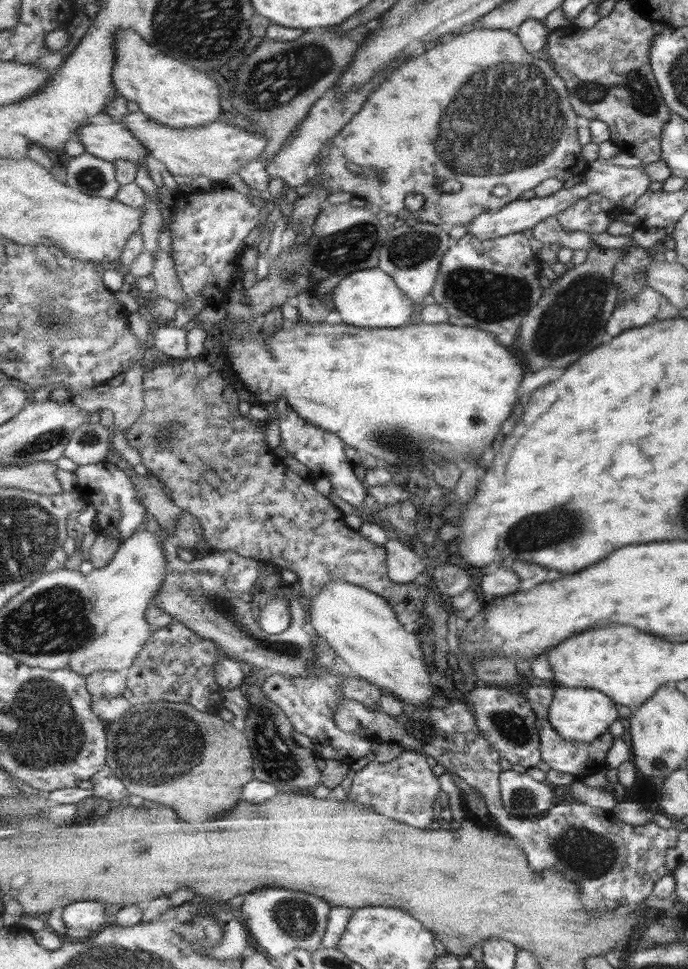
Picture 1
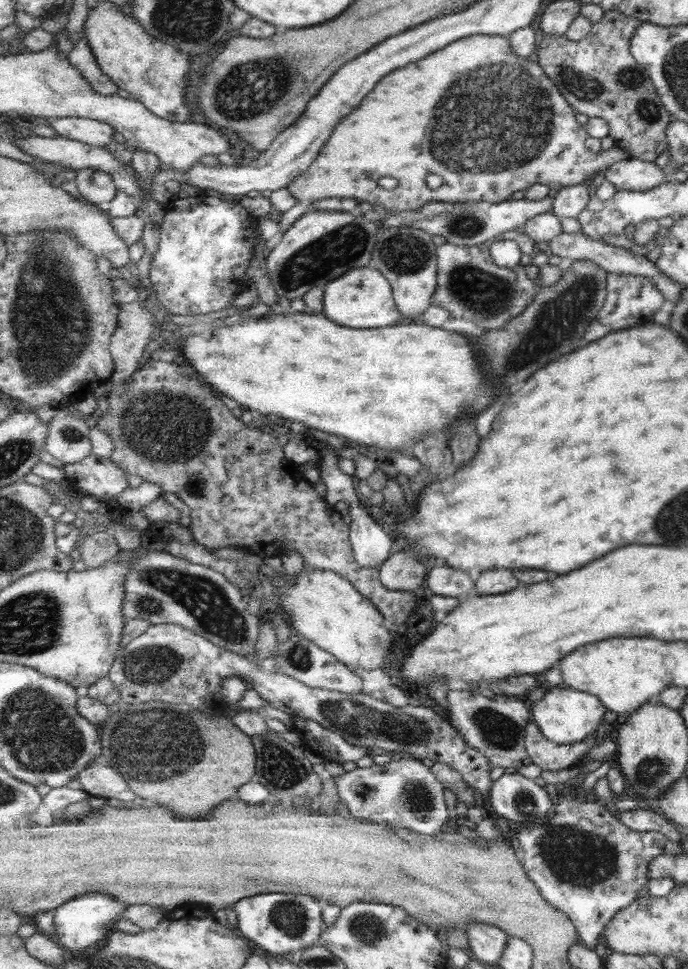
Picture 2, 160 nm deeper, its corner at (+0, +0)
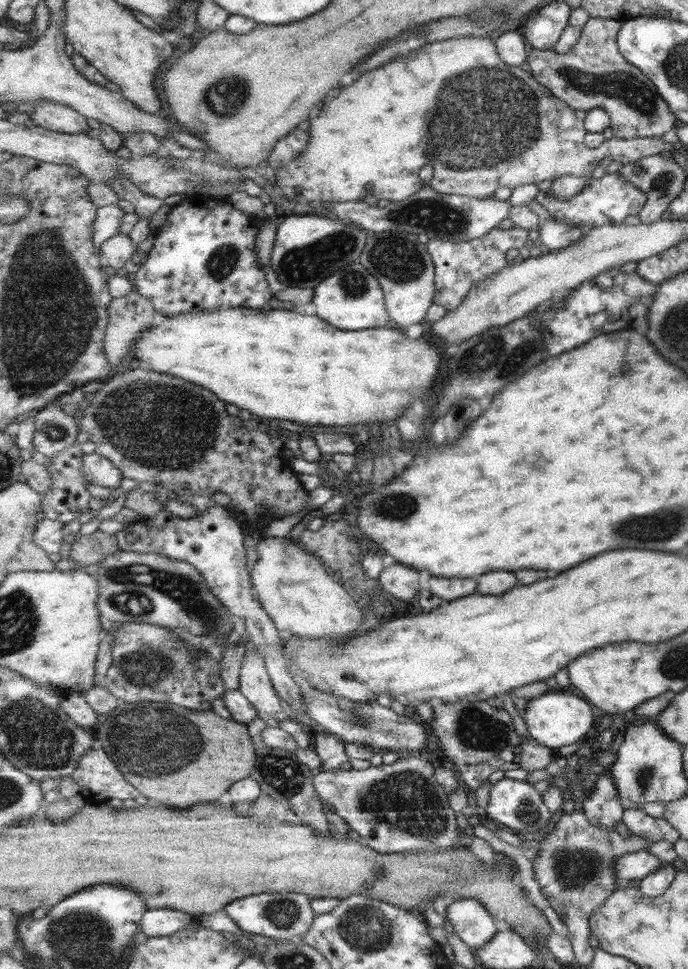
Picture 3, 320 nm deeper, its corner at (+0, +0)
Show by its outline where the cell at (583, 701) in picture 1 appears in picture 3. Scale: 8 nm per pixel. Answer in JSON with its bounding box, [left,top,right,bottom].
[523,690,595,750]

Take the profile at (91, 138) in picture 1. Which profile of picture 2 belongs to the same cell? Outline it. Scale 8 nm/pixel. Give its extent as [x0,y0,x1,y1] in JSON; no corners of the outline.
[47,117,116,147]

